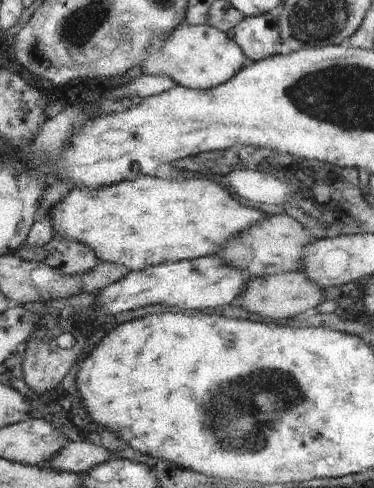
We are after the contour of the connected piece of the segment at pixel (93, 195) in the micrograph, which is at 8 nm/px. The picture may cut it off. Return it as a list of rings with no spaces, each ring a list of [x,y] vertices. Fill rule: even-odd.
[[[139,175],[136,180],[97,189],[77,186],[50,211],[56,234],[88,245],[101,261],[122,265],[129,271],[217,254],[227,239],[258,223],[263,216],[260,209],[242,206],[230,198],[230,192],[212,180],[170,182],[156,175]]]

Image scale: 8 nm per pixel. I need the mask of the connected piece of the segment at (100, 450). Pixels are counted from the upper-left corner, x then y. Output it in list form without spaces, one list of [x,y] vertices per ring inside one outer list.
[[[68,441],[49,460],[48,466],[58,472],[88,472],[94,466],[106,462],[112,455],[104,446],[88,441]]]

